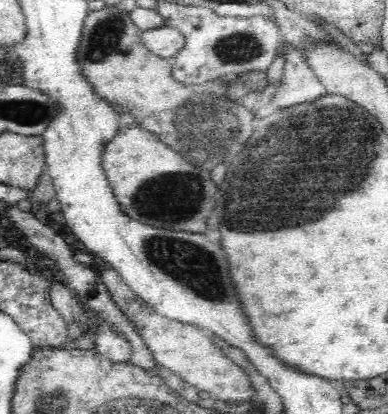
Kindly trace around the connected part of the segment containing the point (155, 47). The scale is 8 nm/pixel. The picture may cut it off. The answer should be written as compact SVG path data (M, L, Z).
M164 25L140 30L140 45L157 57L175 59L186 46L186 37L180 29Z

